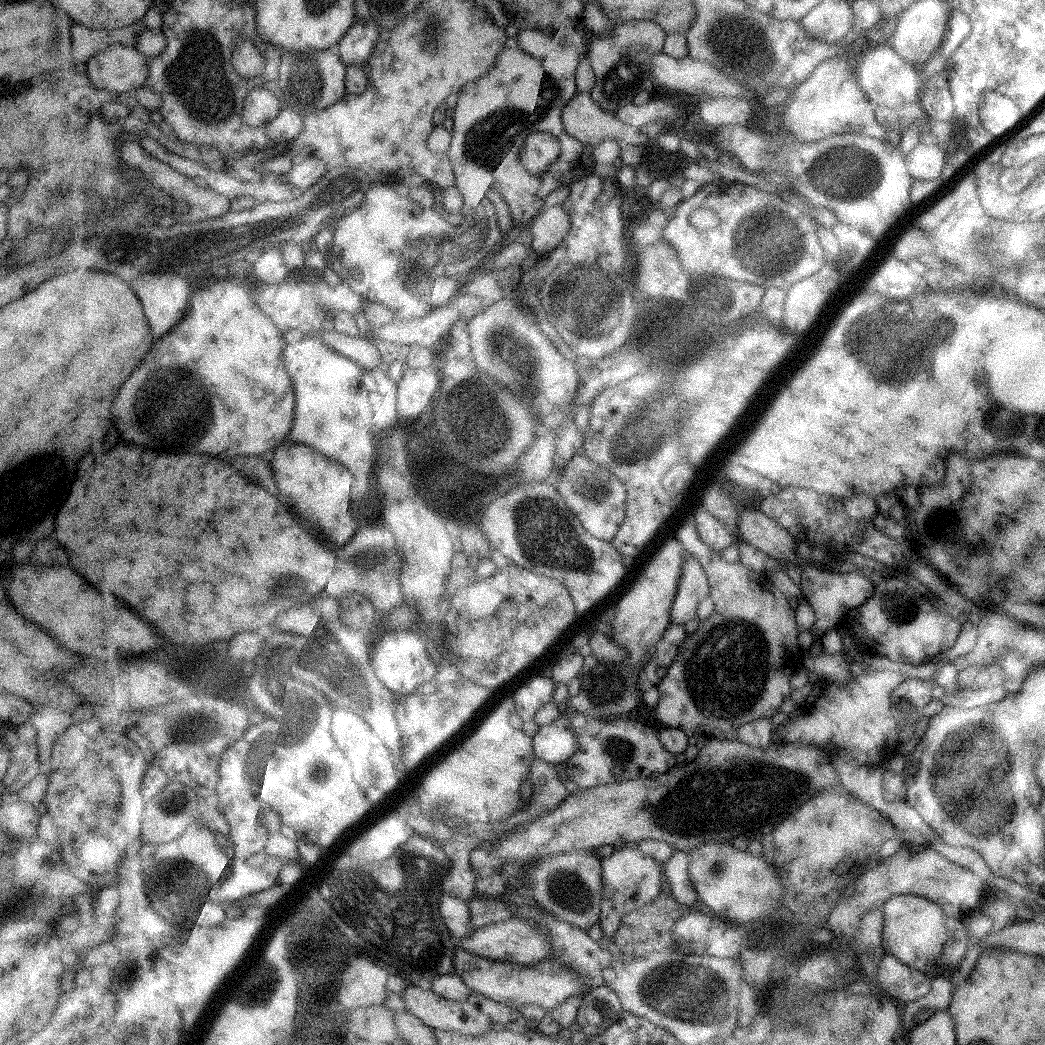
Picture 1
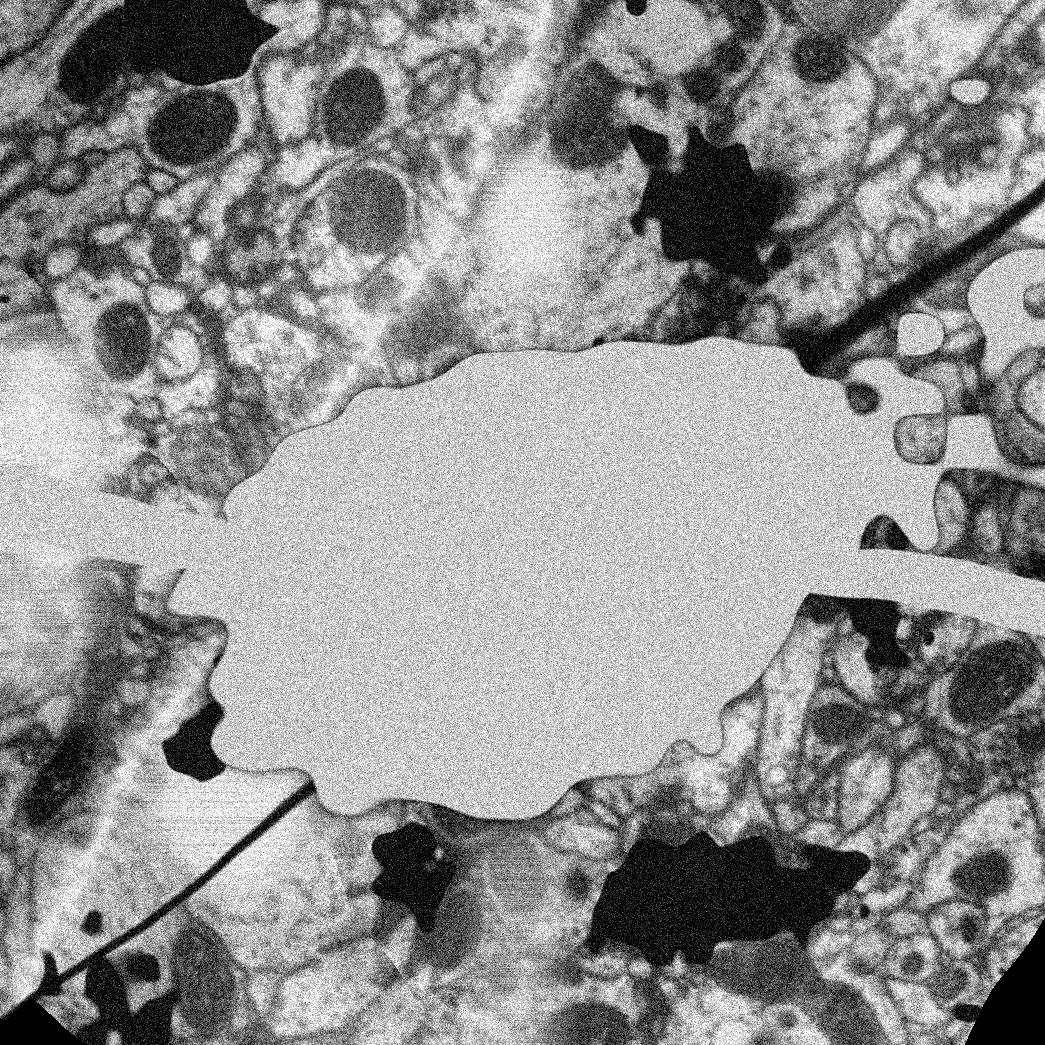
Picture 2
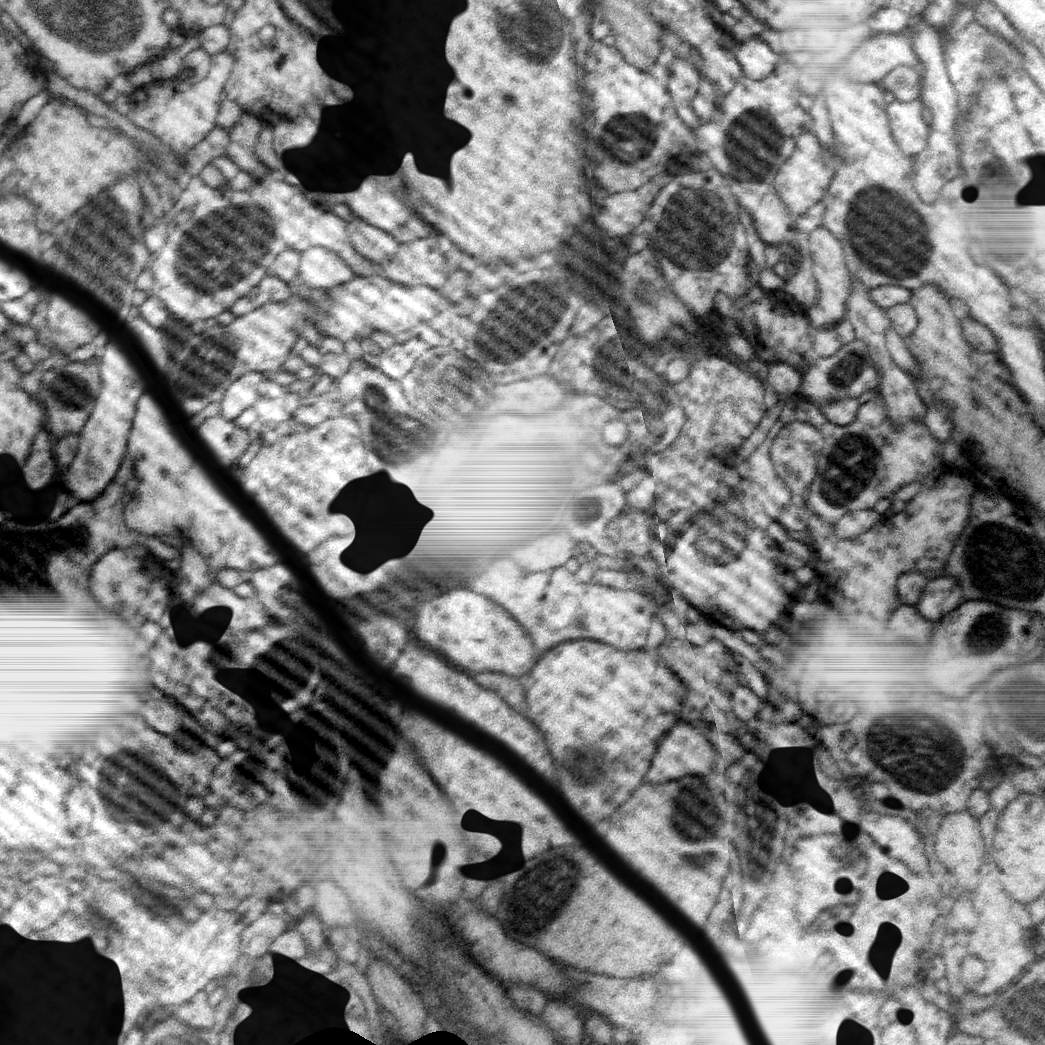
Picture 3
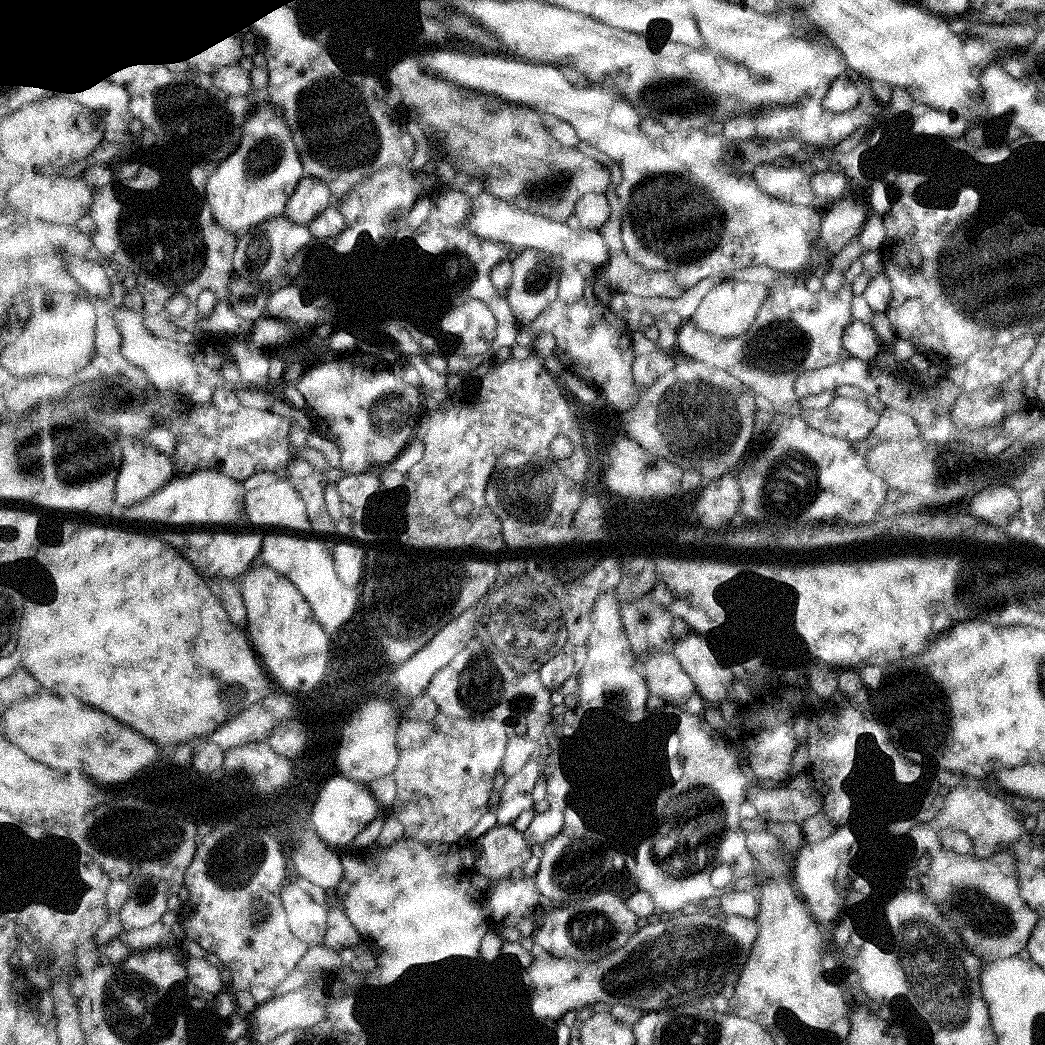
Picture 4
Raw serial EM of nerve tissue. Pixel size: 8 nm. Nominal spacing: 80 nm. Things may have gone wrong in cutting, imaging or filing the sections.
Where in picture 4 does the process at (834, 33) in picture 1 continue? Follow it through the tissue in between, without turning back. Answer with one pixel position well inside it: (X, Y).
(793, 185)

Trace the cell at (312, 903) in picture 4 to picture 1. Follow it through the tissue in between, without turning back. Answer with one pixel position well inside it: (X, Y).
(356, 737)

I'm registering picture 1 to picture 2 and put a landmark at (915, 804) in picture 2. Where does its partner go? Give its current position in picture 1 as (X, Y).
(541, 994)

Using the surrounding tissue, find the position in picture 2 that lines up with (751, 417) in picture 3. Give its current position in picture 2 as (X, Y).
(232, 349)

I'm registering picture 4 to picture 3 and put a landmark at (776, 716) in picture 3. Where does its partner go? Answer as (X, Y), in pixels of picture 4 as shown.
(212, 372)

